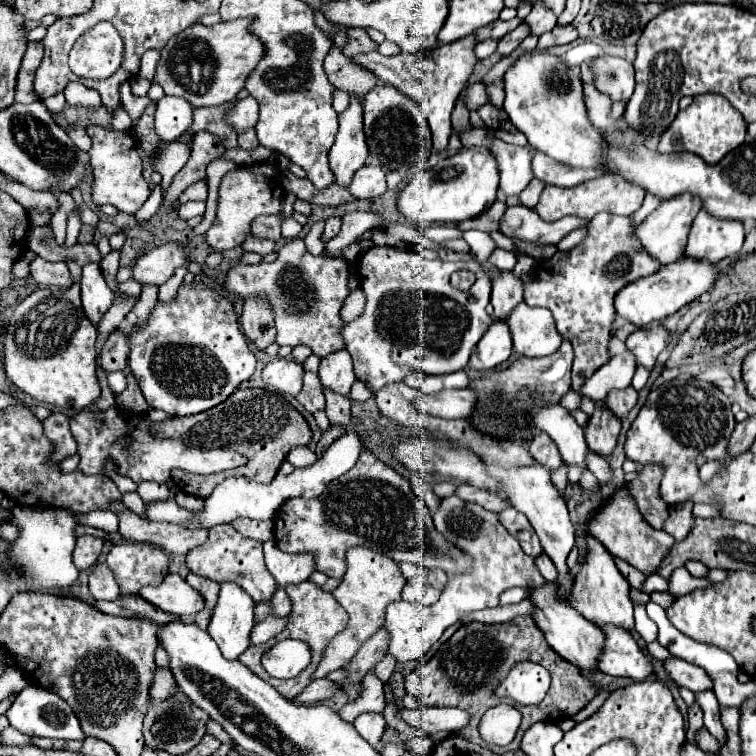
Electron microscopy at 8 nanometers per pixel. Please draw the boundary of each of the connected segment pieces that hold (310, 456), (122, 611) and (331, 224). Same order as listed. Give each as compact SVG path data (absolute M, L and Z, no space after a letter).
M302 446L302 448L292 448L290 454L286 456L286 460L288 460L294 468L302 468L302 466L310 466L310 464L314 464L316 454L314 454L310 448Z
M118 596L116 600L96 600L94 608L98 608L104 614L112 614L112 616L124 616L124 618L150 618L154 622L168 624L174 620L174 616L160 612L158 608L154 608L150 602L146 602L140 596Z
M328 218L326 220L326 230L324 230L324 236L322 236L322 242L328 242L330 238L334 238L338 232L340 232L340 218Z

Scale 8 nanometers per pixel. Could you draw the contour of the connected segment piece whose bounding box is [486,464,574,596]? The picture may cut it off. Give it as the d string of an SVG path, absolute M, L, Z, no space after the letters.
M486 464L486 466L488 466L488 472L504 484L510 496L510 504L518 508L522 514L526 514L526 518L534 526L544 552L552 558L554 566L558 568L558 584L560 584L562 594L570 596L572 586L574 586L574 576L570 568L566 566L566 558L570 550L574 548L574 524L568 516L568 508L562 494L550 480L550 470L542 466L530 466L530 468L502 468L496 464Z

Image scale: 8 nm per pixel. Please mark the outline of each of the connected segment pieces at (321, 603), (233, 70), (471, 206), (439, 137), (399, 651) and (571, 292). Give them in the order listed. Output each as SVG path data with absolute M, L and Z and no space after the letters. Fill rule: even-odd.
M304 580L302 584L290 584L290 586L286 588L286 594L288 594L290 600L292 600L292 614L290 614L288 626L286 626L278 636L274 636L268 644L250 646L238 660L240 660L242 664L246 664L246 668L250 668L258 678L262 678L262 680L266 680L270 686L274 686L282 696L286 696L286 698L292 700L296 694L300 694L300 692L310 684L312 674L314 674L314 670L316 670L316 666L318 666L318 662L320 662L320 658L322 658L322 650L326 648L326 644L328 644L338 632L344 630L344 626L346 626L346 622L348 622L348 614L346 614L346 610L334 600L334 596L332 596L330 592L324 592L322 588L316 588L316 584L310 582L310 580ZM286 638L304 640L304 642L310 646L312 660L310 660L310 664L308 664L296 678L292 678L292 680L278 680L278 678L272 678L272 676L262 668L260 658L264 656L266 650L270 650L274 644L278 644L280 640L286 640Z
M240 18L240 20L232 20L232 22L218 22L214 26L192 24L178 36L170 38L170 42L160 50L160 60L156 66L154 82L160 84L166 94L186 98L194 108L218 106L218 104L234 100L238 90L244 88L246 76L254 70L254 66L262 60L262 54L264 54L264 44L248 30L248 24L250 24L248 18Z
M462 148L456 156L440 160L434 168L420 170L398 194L398 212L420 228L432 224L456 224L482 214L496 200L498 164L486 148Z
M466 36L458 42L438 44L438 48L434 48L434 52L426 52L426 56L398 54L398 56L386 58L378 50L374 50L374 52L366 52L362 56L354 56L350 60L354 64L366 68L368 72L372 72L380 82L390 84L390 86L398 88L402 94L416 100L430 120L434 148L442 150L448 146L448 138L452 132L450 116L456 106L456 100L458 100L460 92L466 88L466 82L478 62L478 58L474 54L474 46L476 46L474 36Z
M450 496L440 500L440 508L432 518L436 530L442 532L448 542L460 546L474 558L474 566L464 576L452 576L434 606L402 606L400 600L386 608L386 620L382 628L388 632L388 654L398 664L422 658L432 648L432 644L440 640L442 632L458 622L462 614L498 606L498 596L506 588L542 586L544 582L538 568L534 566L534 558L522 552L518 540L506 532L494 512L484 510L478 504L464 502L458 496Z
M602 212L588 224L588 236L570 252L556 252L546 266L536 270L536 278L524 284L524 302L528 306L544 306L554 314L558 334L574 348L572 390L578 388L610 360L608 342L614 322L614 296L630 282L650 276L662 268L638 244L634 236L636 224L632 218Z

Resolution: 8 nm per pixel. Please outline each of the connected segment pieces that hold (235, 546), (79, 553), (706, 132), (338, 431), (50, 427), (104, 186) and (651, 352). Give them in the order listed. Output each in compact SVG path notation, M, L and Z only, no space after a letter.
M220 524L220 526L210 528L208 542L186 554L186 566L188 566L190 572L204 576L208 580L214 580L218 584L236 582L238 586L244 588L244 592L250 594L254 604L270 600L274 590L276 590L276 582L274 582L274 578L270 576L270 572L264 564L262 542L242 536L240 532L236 532L228 524Z
M92 534L80 536L78 544L74 548L74 566L78 570L86 570L92 564L96 564L100 550L102 550L102 544L104 544L104 540L98 536L92 536Z
M700 94L700 96L694 96L694 102L686 110L678 112L678 116L670 124L670 128L666 128L666 132L660 136L660 142L658 142L656 150L662 152L662 154L692 152L692 154L698 154L704 162L714 164L714 162L720 162L730 150L738 148L744 142L744 136L746 136L746 122L742 120L742 114L724 96L718 96L718 94Z
M330 424L330 428L322 434L322 438L318 440L318 444L316 444L316 454L320 456L334 440L338 440L338 436L342 436L344 432L348 432L348 428L338 428L336 424Z
M56 412L52 414L50 418L44 420L44 430L46 430L46 436L50 436L50 440L58 446L56 450L56 460L62 462L66 456L72 456L76 454L76 440L70 432L70 426L68 426L68 416Z
M90 126L88 136L92 140L90 166L92 166L92 202L94 204L112 204L122 212L136 214L146 198L150 196L150 188L142 176L142 160L136 152L134 138L128 132L110 132L104 128Z
M652 324L650 328L640 328L626 340L628 350L636 356L640 366L654 368L658 354L668 346L668 330L662 324Z

